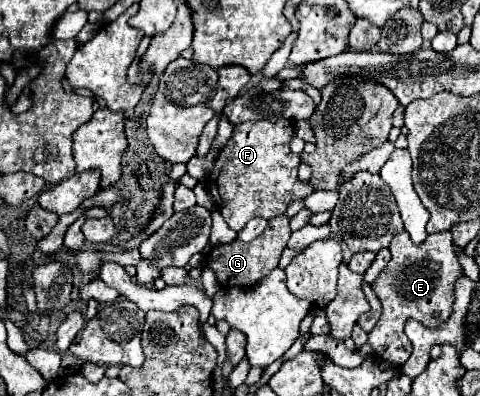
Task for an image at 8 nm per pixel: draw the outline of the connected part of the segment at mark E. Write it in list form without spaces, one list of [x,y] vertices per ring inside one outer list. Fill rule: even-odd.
[[[402,231],[392,239],[390,253],[390,263],[372,283],[372,289],[382,303],[382,315],[372,333],[368,333],[368,343],[372,345],[376,359],[402,367],[412,355],[412,343],[404,333],[406,321],[416,319],[426,327],[438,327],[440,323],[446,323],[452,315],[454,283],[458,277],[462,277],[462,265],[454,253],[450,231],[428,235],[420,245],[412,243],[408,233]],[[436,311],[440,313],[438,319],[432,317]]]

